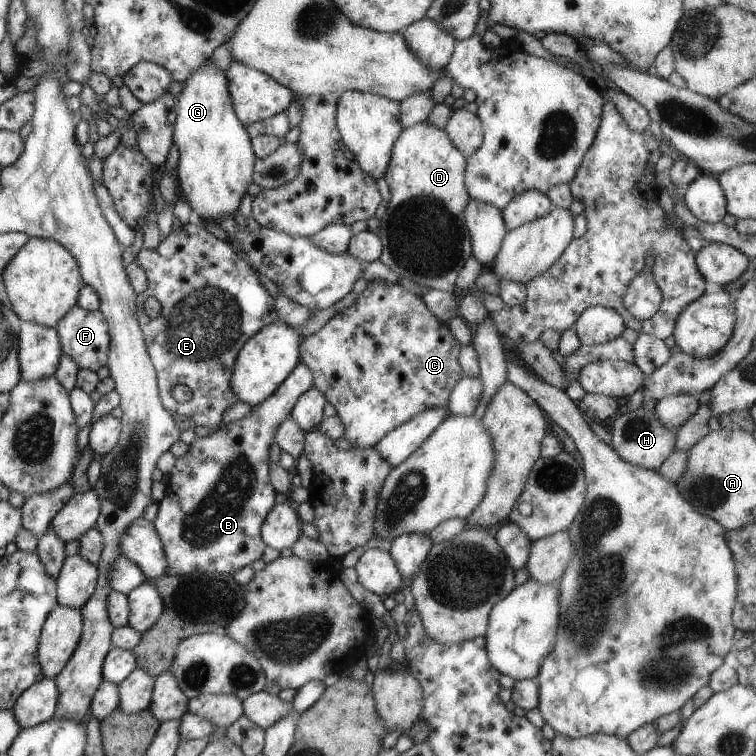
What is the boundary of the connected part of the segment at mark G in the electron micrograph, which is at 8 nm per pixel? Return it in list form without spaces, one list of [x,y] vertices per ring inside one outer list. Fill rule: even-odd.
[[[207,59],[182,83],[175,110],[173,144],[178,146],[180,153],[177,166],[179,198],[189,203],[193,219],[217,223],[224,214],[234,216],[253,182],[257,157],[247,128],[236,115],[226,72]]]

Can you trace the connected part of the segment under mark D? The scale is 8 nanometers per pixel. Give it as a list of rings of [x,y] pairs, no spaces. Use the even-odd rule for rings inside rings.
[[[426,121],[404,129],[395,141],[384,175],[392,196],[377,234],[381,241],[379,260],[400,280],[409,279],[423,288],[457,294],[458,273],[473,256],[471,237],[465,224],[465,209],[471,200],[464,181],[466,162],[467,158],[453,146],[445,131]]]

